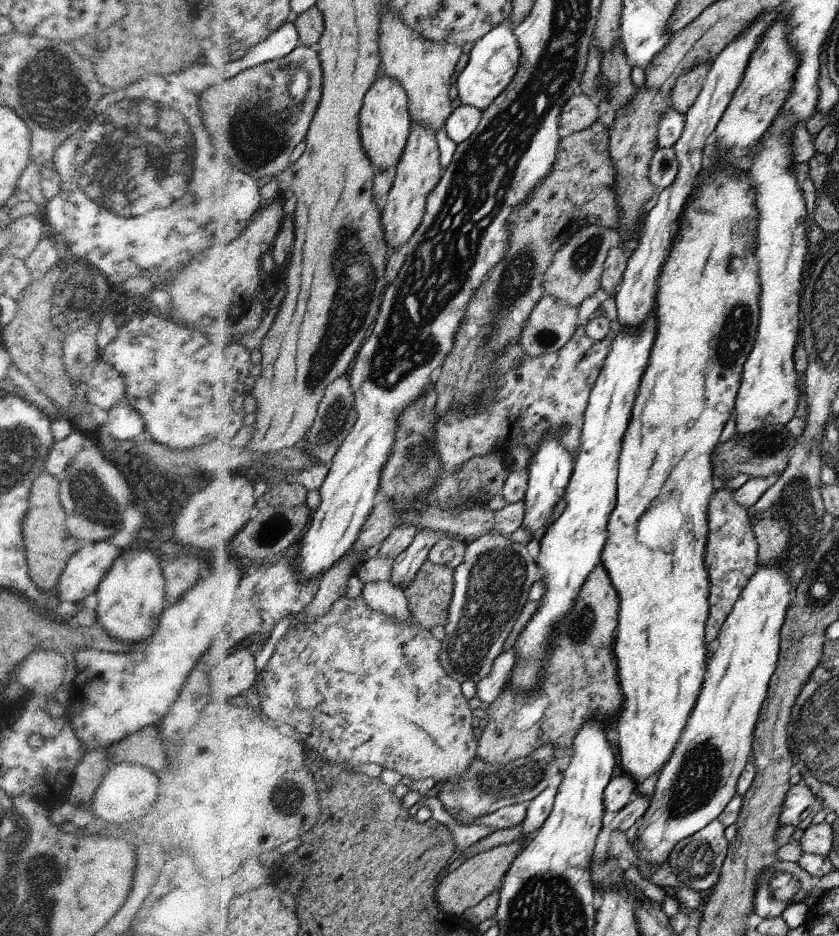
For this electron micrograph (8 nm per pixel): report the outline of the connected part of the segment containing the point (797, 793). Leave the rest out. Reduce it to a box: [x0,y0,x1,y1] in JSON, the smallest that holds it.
[779,780,823,830]

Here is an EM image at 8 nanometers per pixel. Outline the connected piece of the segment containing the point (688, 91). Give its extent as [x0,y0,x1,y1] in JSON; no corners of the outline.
[670,62,710,114]

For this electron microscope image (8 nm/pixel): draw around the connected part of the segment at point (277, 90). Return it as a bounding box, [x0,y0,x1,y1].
[200,44,325,181]

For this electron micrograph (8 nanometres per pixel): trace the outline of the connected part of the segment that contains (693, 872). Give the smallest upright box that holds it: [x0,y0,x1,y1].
[666,819,730,892]

